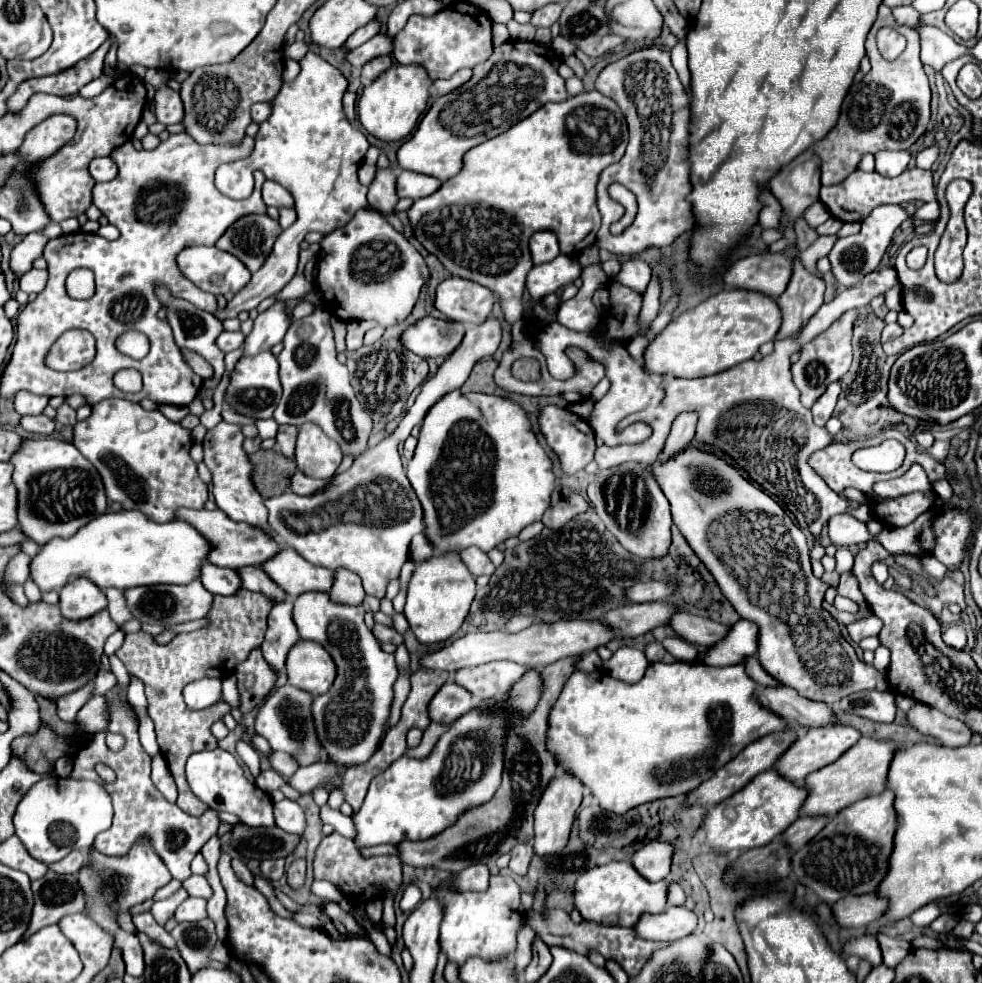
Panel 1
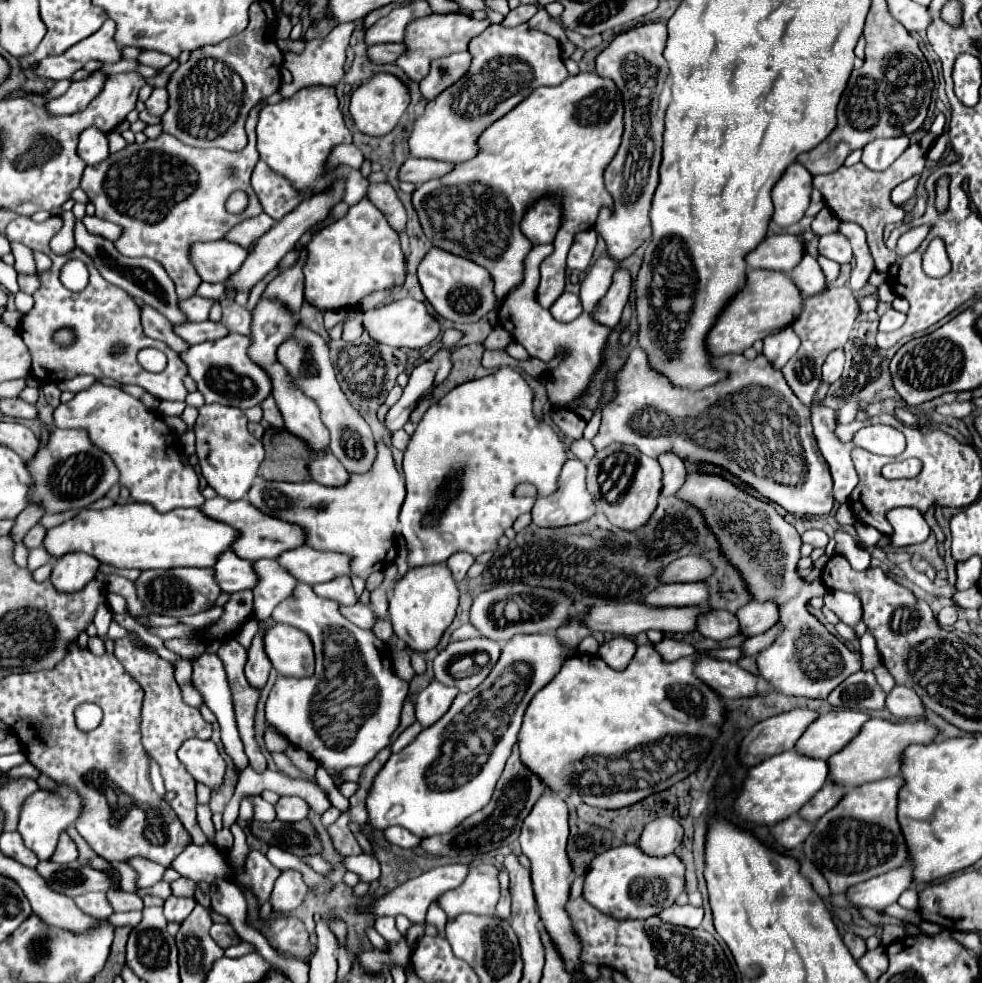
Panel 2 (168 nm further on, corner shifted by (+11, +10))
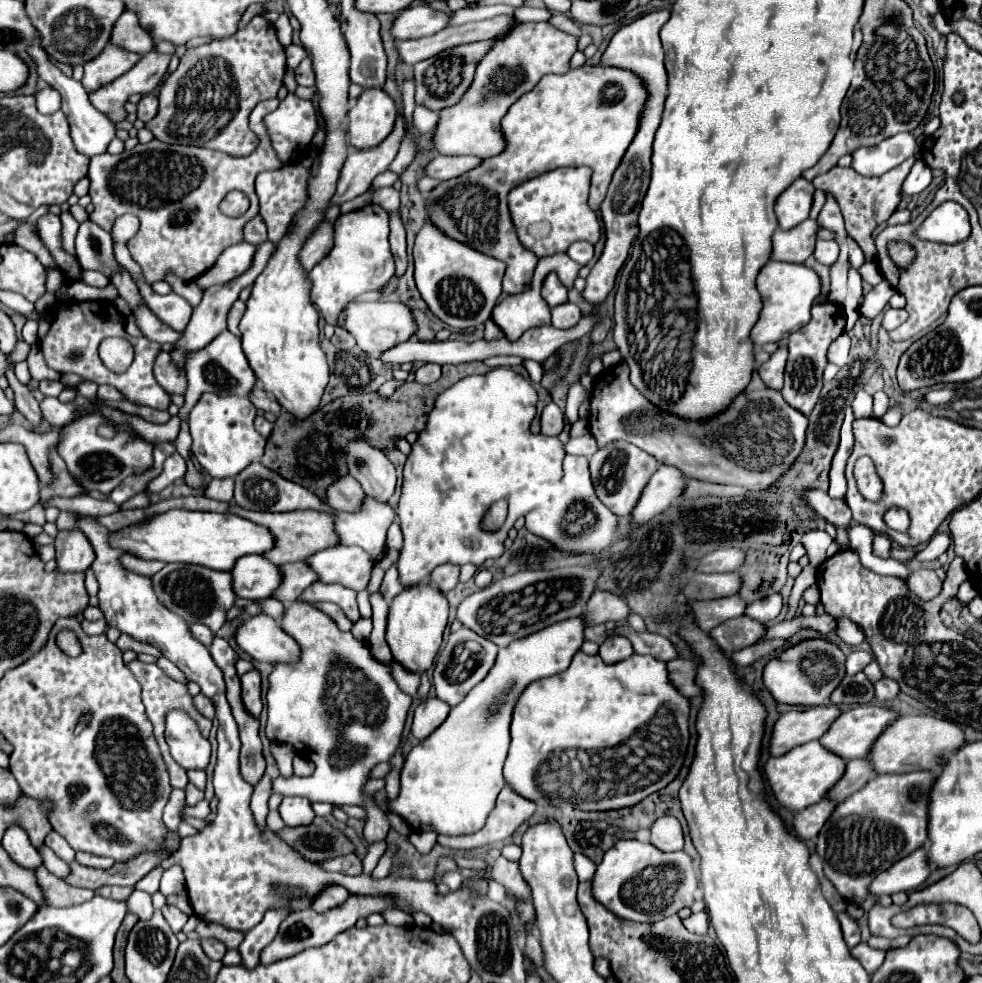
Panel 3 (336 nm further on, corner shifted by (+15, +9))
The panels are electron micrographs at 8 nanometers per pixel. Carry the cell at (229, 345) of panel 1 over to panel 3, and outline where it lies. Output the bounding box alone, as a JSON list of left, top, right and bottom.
[136,308,182,344]

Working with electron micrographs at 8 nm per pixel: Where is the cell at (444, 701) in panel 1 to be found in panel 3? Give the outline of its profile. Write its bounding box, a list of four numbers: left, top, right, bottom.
[412,696,450,740]

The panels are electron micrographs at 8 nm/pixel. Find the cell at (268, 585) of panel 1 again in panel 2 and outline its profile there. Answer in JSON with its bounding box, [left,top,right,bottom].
[254,559,298,623]

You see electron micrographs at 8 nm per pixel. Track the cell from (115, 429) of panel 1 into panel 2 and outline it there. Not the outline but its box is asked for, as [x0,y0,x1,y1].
[54,383,204,511]

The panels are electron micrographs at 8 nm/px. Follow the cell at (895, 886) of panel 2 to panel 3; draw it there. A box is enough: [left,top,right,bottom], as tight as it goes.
[868,848,930,896]

